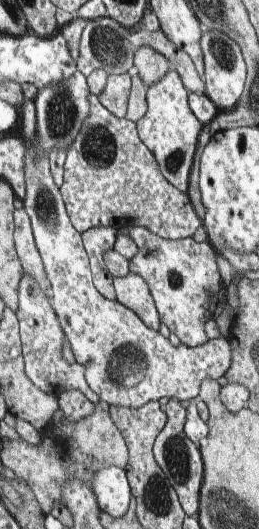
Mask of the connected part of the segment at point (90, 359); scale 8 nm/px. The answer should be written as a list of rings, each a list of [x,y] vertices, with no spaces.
[[[24,99],[21,105],[21,129],[24,141],[27,141],[27,165],[25,167],[26,197],[23,199],[24,211],[30,215],[33,225],[34,241],[41,253],[46,275],[51,285],[53,299],[51,301],[54,313],[63,329],[74,355],[74,362],[85,367],[85,381],[91,390],[107,405],[123,406],[129,409],[139,409],[151,401],[162,397],[179,399],[189,402],[198,399],[203,383],[216,382],[226,375],[233,365],[234,351],[227,338],[211,339],[203,346],[191,348],[187,345],[175,347],[159,330],[147,327],[145,323],[129,308],[116,300],[106,299],[97,291],[93,284],[93,275],[85,249],[85,241],[81,233],[74,228],[73,221],[66,211],[66,203],[62,199],[61,188],[51,175],[50,159],[47,153],[39,147],[37,137],[37,117],[33,99]]]

